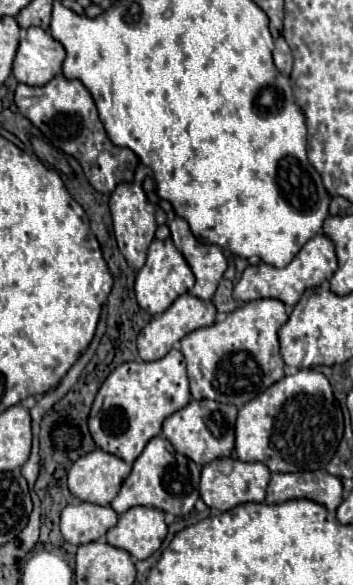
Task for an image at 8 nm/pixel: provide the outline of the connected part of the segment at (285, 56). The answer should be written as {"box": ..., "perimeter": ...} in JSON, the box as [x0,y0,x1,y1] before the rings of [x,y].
{"box":[274,37,292,75],"perimeter":[[[282,37],[276,39],[276,49],[274,49],[274,65],[278,67],[278,71],[290,75],[292,71],[292,51],[286,45],[286,41]]]}

